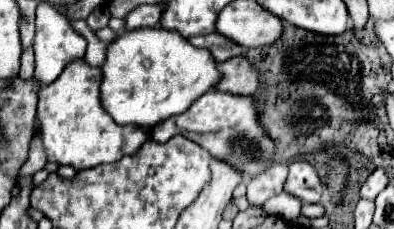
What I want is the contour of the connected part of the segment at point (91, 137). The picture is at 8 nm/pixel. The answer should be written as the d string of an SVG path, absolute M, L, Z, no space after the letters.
M85 20L70 23L87 40L86 54L84 59L71 61L71 65L63 69L63 73L57 77L55 83L39 87L35 133L31 139L27 160L19 170L19 176L34 175L44 168L47 161L57 165L71 165L75 171L89 169L101 163L115 163L121 157L135 153L149 139L147 129L139 125L117 125L107 115L107 111L103 111L99 99L99 85L101 85L99 67L102 67L105 61L108 44L99 40L86 25Z

